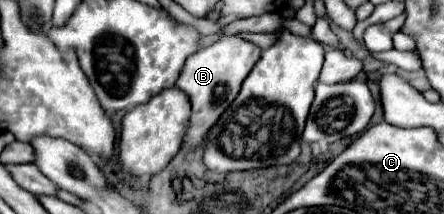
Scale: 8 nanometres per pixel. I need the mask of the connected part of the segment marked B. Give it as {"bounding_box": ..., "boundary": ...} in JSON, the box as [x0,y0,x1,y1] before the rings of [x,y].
{"bounding_box":[175,35,261,149],"boundary":[[[237,35],[221,37],[217,43],[205,49],[199,49],[197,53],[187,57],[181,69],[181,75],[175,83],[175,87],[187,93],[191,101],[191,117],[189,117],[189,125],[183,139],[185,149],[195,149],[207,141],[207,131],[219,121],[223,111],[237,97],[243,79],[249,75],[249,71],[259,61],[259,57],[261,57],[261,49],[253,43],[239,39]]]}

